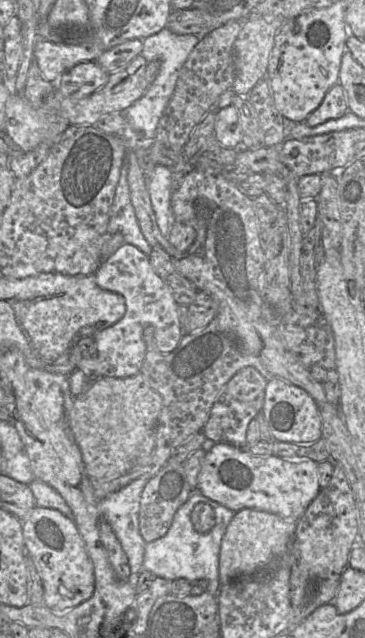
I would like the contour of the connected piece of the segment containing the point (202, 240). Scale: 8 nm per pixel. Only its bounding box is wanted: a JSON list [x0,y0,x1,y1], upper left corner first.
[92,151,327,501]

